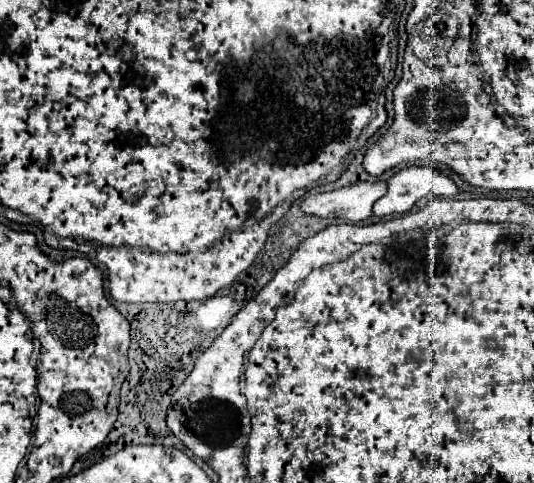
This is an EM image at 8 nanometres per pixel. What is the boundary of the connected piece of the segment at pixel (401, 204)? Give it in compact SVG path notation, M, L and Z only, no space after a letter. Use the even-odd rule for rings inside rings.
M426 165L406 167L388 179L386 195L382 195L374 203L372 213L376 217L406 213L416 205L416 201L420 201L426 195L456 197L458 193L460 189L448 175Z

